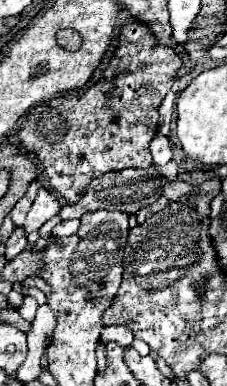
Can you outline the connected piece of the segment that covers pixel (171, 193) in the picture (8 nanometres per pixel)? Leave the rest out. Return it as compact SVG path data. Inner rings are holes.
M174 180L164 188L164 196L168 200L180 200L182 196L190 196L194 192L194 188L182 180Z

